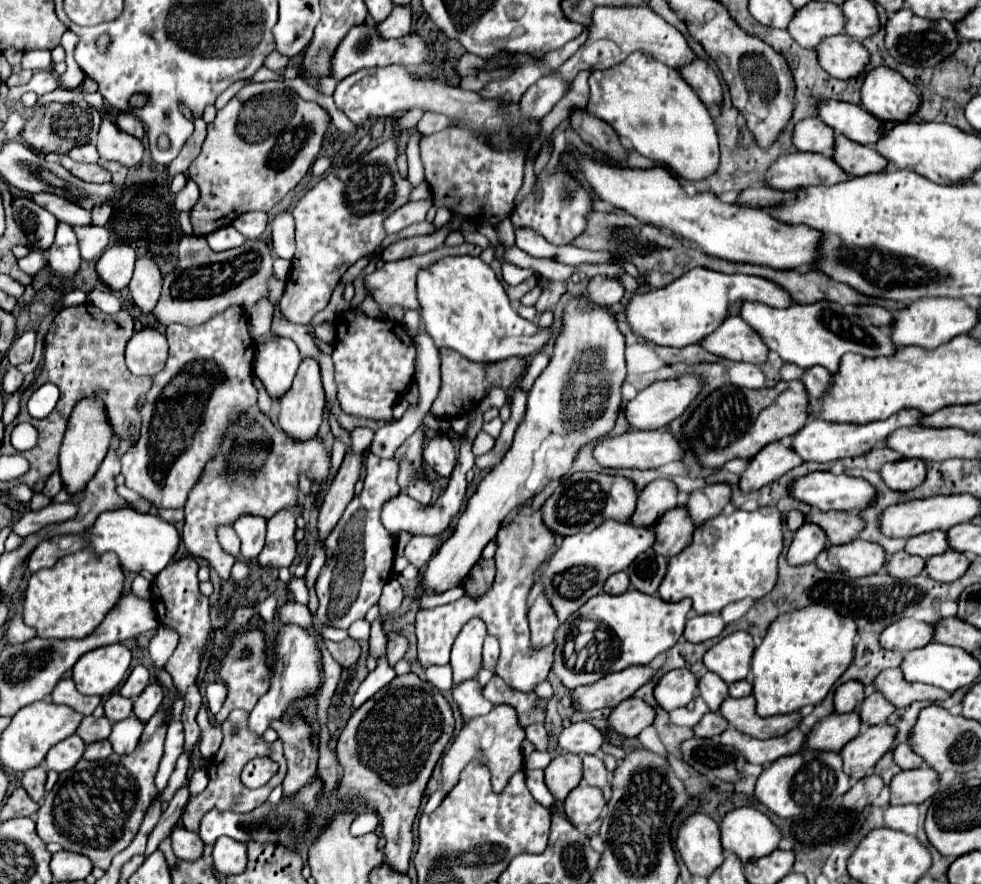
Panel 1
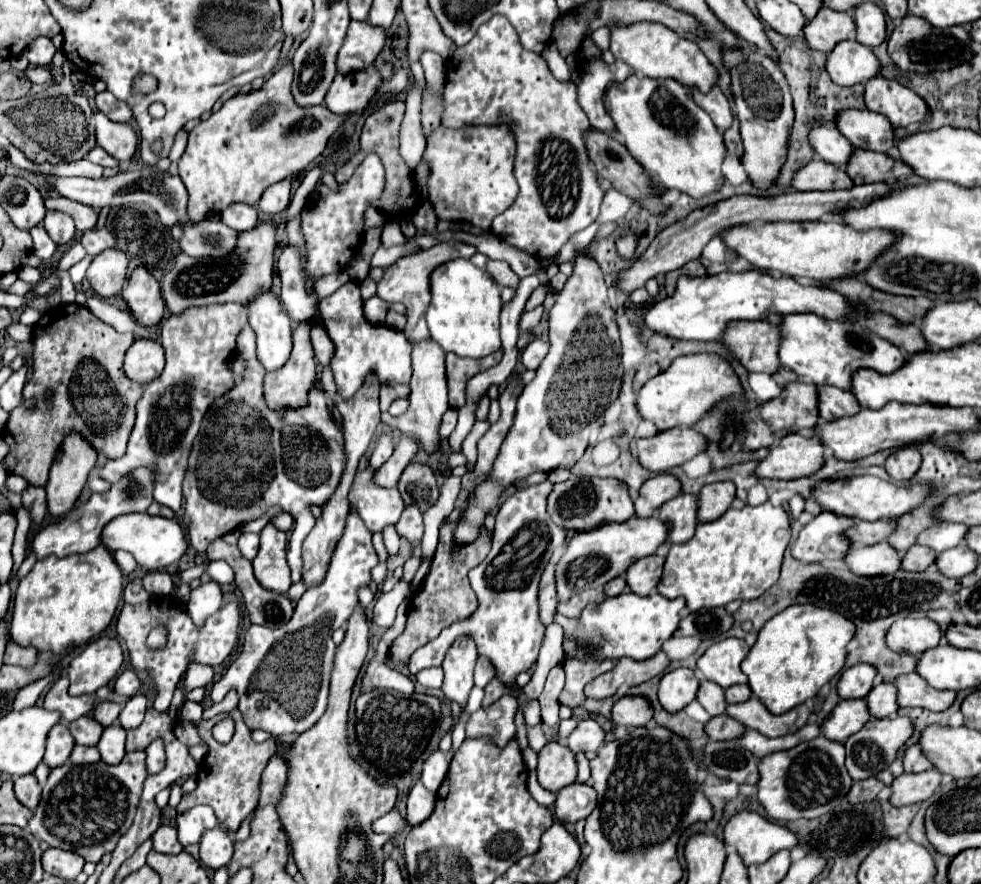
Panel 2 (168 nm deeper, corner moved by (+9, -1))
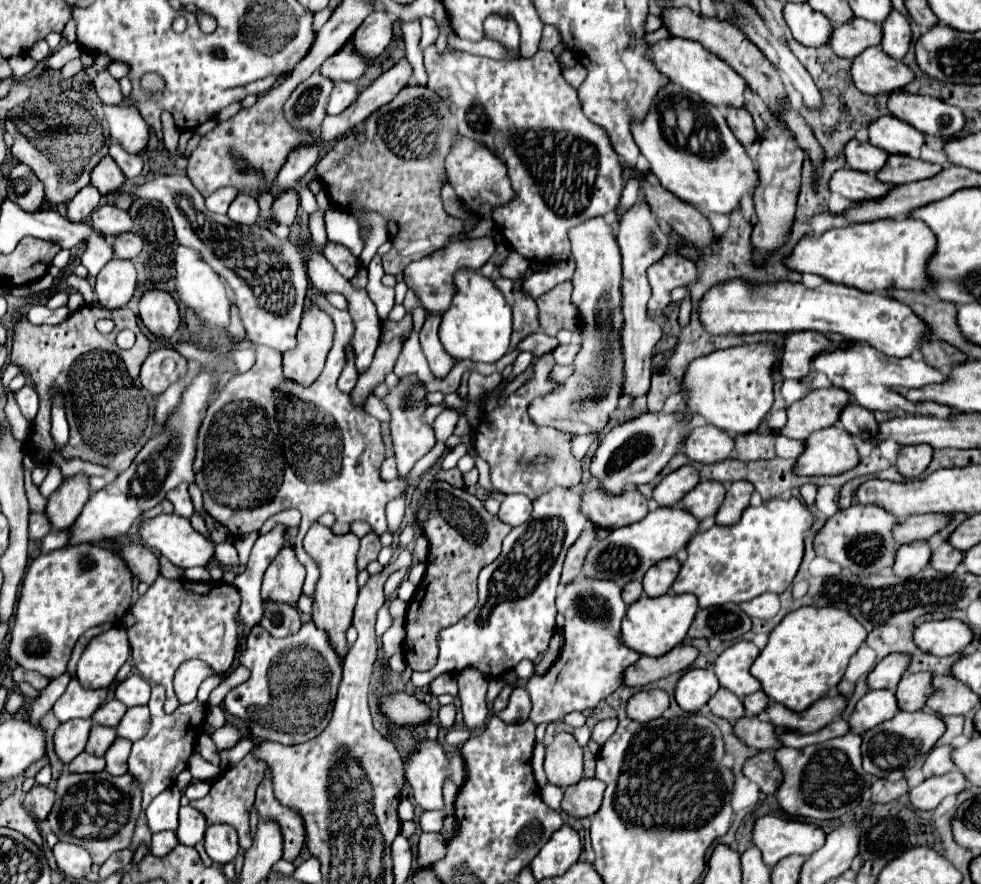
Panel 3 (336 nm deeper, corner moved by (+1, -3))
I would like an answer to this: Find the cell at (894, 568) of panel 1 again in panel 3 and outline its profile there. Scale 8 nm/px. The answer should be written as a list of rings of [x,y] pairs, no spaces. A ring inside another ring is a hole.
[[[942,544],[940,548],[934,550],[934,556],[932,556],[932,568],[950,574],[950,572],[954,572],[954,570],[960,566],[962,556],[964,556],[964,552],[952,548],[950,544]]]

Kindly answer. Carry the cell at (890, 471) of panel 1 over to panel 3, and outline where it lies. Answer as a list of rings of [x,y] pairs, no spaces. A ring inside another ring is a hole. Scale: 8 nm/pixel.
[[[914,444],[914,446],[902,446],[900,454],[898,454],[898,462],[896,468],[898,472],[912,480],[918,478],[930,464],[932,460],[932,448],[926,444]]]

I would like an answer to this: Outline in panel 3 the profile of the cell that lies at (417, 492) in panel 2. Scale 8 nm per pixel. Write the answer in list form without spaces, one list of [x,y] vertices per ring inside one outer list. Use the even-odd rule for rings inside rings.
[[[436,482],[430,492],[430,518],[422,532],[430,542],[426,560],[426,574],[418,584],[412,602],[406,612],[406,640],[404,656],[412,670],[430,670],[438,656],[438,632],[464,618],[478,602],[476,580],[480,570],[494,562],[502,552],[502,540],[510,532],[510,524],[502,522],[496,514],[484,508],[484,502],[472,496],[464,488],[450,486],[448,482]]]

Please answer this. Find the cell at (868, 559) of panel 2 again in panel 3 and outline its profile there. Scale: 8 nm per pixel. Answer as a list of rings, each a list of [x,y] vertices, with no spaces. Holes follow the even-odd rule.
[[[928,542],[902,544],[898,548],[892,570],[896,576],[902,576],[902,578],[916,576],[924,566],[930,564],[930,556],[932,556],[932,546]]]

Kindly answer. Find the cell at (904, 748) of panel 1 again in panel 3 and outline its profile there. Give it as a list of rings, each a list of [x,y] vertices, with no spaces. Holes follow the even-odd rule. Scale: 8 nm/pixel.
[[[936,746],[926,762],[924,762],[924,776],[930,778],[930,776],[942,776],[946,772],[952,772],[956,768],[956,764],[952,762],[952,752],[954,748],[952,746]]]

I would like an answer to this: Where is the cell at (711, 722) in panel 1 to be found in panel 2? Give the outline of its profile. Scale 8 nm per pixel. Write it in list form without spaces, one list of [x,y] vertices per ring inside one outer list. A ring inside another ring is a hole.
[[[720,714],[720,716],[714,716],[706,722],[704,726],[704,732],[708,734],[710,740],[734,740],[738,736],[742,736],[744,728],[740,722],[728,718],[728,714]]]

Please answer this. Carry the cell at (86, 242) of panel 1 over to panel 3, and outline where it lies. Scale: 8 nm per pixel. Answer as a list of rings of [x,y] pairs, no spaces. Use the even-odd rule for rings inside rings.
[[[126,232],[126,234],[120,234],[116,236],[114,240],[114,254],[116,258],[122,258],[122,260],[132,260],[136,258],[140,252],[142,252],[142,238],[138,234],[132,234],[132,232]]]

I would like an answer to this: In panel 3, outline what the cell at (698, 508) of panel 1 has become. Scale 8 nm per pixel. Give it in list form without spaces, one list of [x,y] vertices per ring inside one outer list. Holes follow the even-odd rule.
[[[734,482],[728,486],[726,498],[716,514],[716,524],[736,524],[742,516],[742,512],[748,508],[750,504],[750,496],[754,492],[754,486],[750,482]]]

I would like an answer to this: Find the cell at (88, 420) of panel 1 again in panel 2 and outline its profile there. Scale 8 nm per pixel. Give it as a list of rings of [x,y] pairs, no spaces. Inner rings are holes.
[[[74,430],[70,434],[66,434],[66,438],[62,442],[62,450],[58,452],[58,458],[54,458],[54,464],[50,468],[50,478],[46,484],[48,510],[52,516],[64,516],[66,512],[70,512],[74,508],[74,502],[86,484],[88,472],[96,464],[96,458],[98,458],[98,452],[94,452],[94,446],[90,446],[90,442],[86,442],[86,438],[74,434]]]

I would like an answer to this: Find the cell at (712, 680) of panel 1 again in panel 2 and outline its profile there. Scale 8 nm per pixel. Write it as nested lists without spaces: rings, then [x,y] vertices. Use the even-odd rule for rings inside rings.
[[[704,680],[700,682],[700,688],[698,688],[698,694],[696,694],[696,700],[704,706],[704,710],[712,716],[718,716],[726,710],[726,700],[724,700],[724,690],[710,682],[710,680]]]

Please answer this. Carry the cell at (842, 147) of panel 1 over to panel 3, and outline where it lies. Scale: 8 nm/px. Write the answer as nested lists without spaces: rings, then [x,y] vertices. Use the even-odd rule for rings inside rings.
[[[890,156],[886,166],[876,174],[876,178],[880,182],[890,182],[890,184],[910,184],[932,178],[940,170],[942,170],[940,164],[914,160],[910,156]]]

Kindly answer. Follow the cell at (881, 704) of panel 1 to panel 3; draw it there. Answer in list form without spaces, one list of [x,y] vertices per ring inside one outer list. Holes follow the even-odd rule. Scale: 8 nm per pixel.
[[[932,672],[906,674],[900,680],[898,688],[896,688],[900,710],[906,710],[906,712],[922,710],[926,700],[928,700],[928,696],[932,696],[936,692],[936,688],[932,684],[932,678],[934,678]]]

